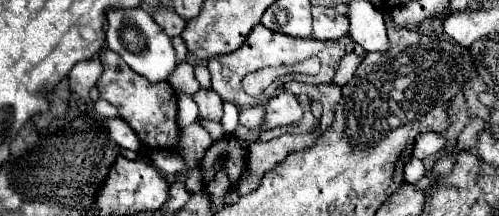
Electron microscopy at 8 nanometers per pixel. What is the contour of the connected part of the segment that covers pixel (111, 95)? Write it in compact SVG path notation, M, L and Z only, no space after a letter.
M102 49L100 53L102 61L102 75L96 83L100 99L112 103L118 107L122 119L136 131L140 137L140 143L150 149L166 149L174 151L178 145L178 125L176 125L176 111L178 111L178 97L172 91L172 85L168 81L150 83L146 77L134 73L118 53L110 49Z

